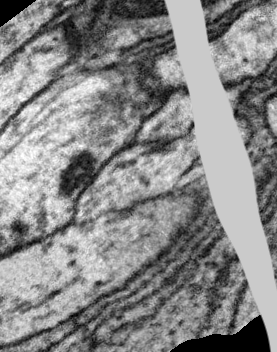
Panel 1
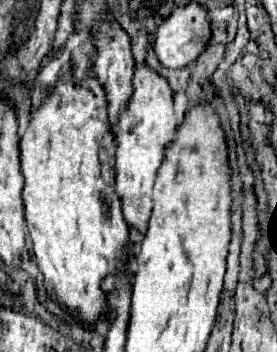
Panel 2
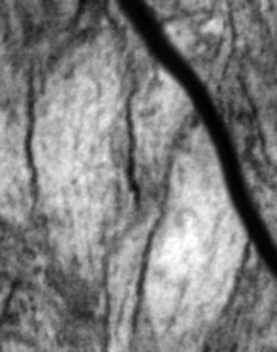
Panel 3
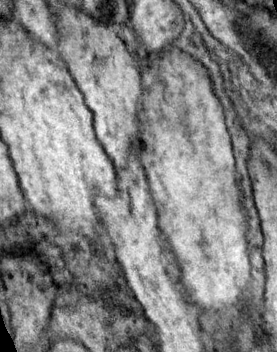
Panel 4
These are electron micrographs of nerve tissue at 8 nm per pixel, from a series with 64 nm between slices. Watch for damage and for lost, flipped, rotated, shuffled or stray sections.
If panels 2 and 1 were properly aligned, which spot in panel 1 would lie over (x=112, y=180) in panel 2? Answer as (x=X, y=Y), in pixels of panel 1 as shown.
(x=107, y=159)

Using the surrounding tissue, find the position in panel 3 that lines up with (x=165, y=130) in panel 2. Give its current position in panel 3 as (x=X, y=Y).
(x=183, y=118)

